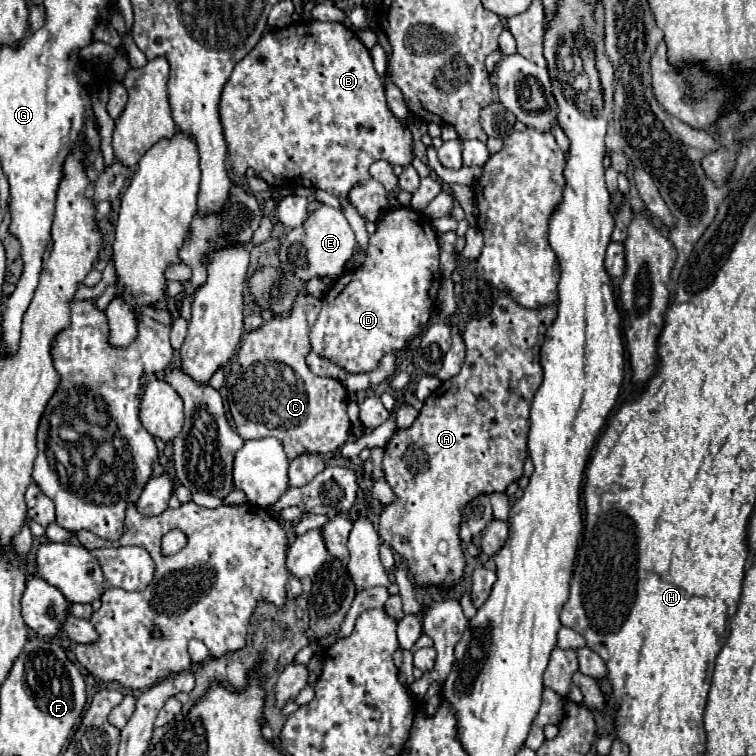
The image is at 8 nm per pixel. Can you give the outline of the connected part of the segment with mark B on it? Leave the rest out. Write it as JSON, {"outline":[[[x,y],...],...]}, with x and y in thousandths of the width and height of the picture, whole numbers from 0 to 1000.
{"outline":[[[407,26],[407,29],[389,29],[378,37],[365,37],[365,40],[352,40],[347,53],[328,69],[323,79],[317,79],[310,87],[307,101],[302,103],[294,130],[291,130],[291,164],[296,169],[296,183],[302,190],[302,212],[307,220],[310,233],[323,233],[328,222],[339,228],[341,235],[352,238],[357,246],[376,246],[389,251],[392,246],[410,246],[410,249],[423,249],[431,251],[442,259],[458,259],[468,246],[484,243],[487,241],[487,222],[497,212],[511,212],[519,220],[540,217],[540,204],[532,204],[532,164],[521,159],[511,140],[511,127],[508,127],[508,114],[492,87],[492,77],[487,63],[474,53],[474,48],[458,37],[450,29],[421,29],[421,26]]]}

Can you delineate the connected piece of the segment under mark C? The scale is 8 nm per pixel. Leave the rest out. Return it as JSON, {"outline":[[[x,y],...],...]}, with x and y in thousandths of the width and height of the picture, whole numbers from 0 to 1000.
{"outline":[[[394,389],[381,418],[362,418],[341,437],[323,442],[299,495],[302,534],[315,577],[320,582],[362,577],[376,590],[381,608],[397,601],[431,603],[447,595],[463,574],[458,513],[447,503],[415,497],[402,479],[410,463],[407,439],[418,426],[421,402],[423,394]]]}

